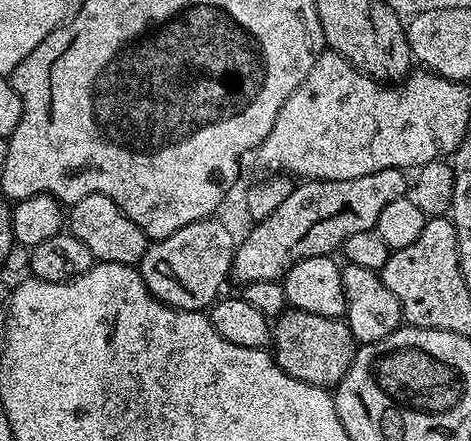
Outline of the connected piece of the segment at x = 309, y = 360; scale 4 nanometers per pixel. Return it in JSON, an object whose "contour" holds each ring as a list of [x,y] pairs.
{"contour":[[[288,309],[275,320],[272,329],[271,350],[277,365],[290,377],[315,387],[335,388],[350,369],[357,346],[343,318],[318,317],[318,313]]]}

